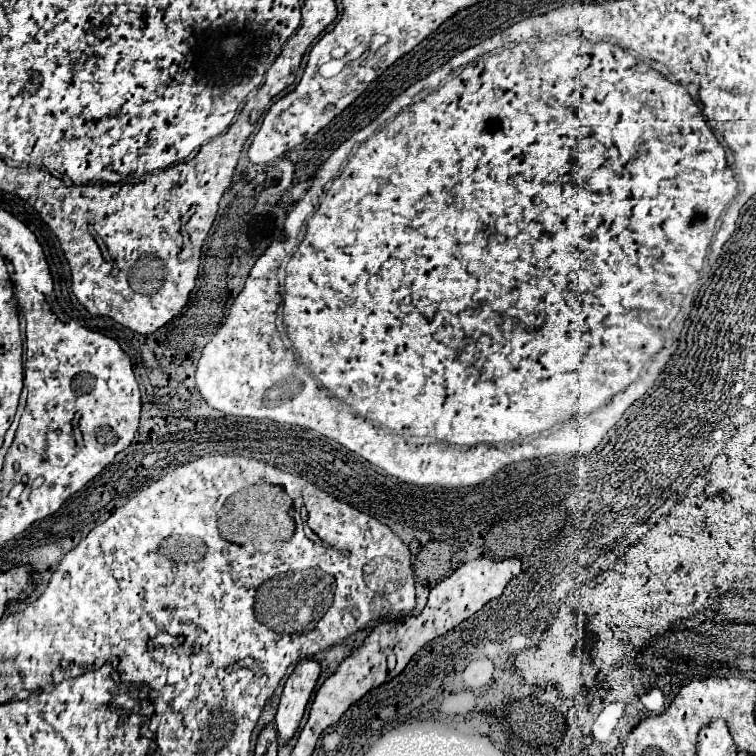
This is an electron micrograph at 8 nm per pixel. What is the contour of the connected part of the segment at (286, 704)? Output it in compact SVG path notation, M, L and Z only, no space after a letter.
M306 659L298 663L294 673L286 679L278 713L274 719L280 745L288 743L292 735L298 731L318 677L320 677L320 663L314 659Z

